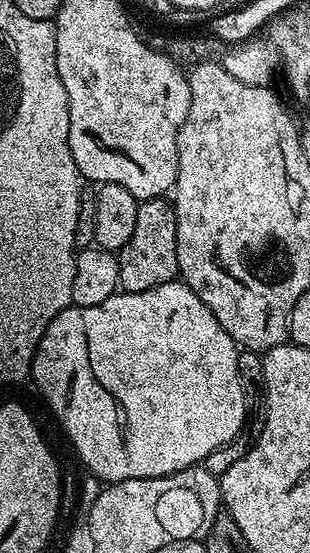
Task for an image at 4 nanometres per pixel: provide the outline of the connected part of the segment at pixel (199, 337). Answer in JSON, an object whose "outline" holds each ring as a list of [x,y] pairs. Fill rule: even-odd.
{"outline":[[[183,280],[167,281],[150,291],[141,293],[126,293],[118,291],[110,299],[98,303],[94,307],[82,307],[71,304],[58,314],[46,327],[46,331],[40,340],[40,346],[36,348],[36,354],[32,360],[31,380],[36,380],[40,393],[44,396],[46,404],[52,408],[58,424],[64,428],[66,436],[72,440],[80,461],[96,477],[101,477],[101,482],[125,481],[126,479],[138,479],[139,477],[165,477],[171,473],[177,473],[183,469],[191,469],[199,466],[210,455],[210,451],[231,446],[232,441],[240,433],[244,425],[244,381],[240,368],[241,350],[234,338],[214,319],[210,307],[194,295],[189,285]]]}

